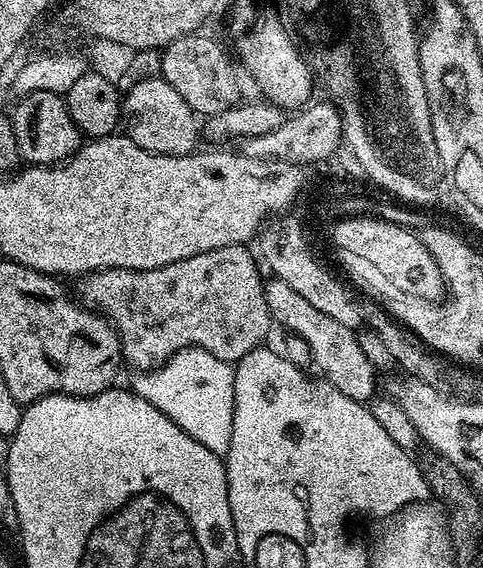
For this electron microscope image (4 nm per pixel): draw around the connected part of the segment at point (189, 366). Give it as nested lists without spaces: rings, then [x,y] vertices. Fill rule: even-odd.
[[[190,346],[187,350],[176,352],[157,370],[138,372],[133,376],[134,393],[148,400],[156,408],[160,408],[160,412],[164,412],[168,420],[172,420],[183,432],[192,436],[192,440],[204,444],[204,448],[208,448],[208,452],[213,454],[224,456],[228,452],[228,444],[232,444],[234,419],[234,366],[231,363],[212,356],[212,352],[202,350],[198,346]]]

